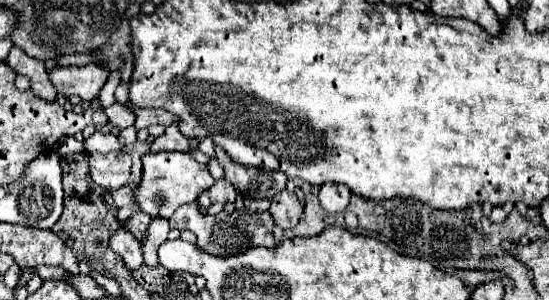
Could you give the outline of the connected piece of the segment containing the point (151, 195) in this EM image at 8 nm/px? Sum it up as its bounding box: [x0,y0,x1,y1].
[134,152,214,218]

